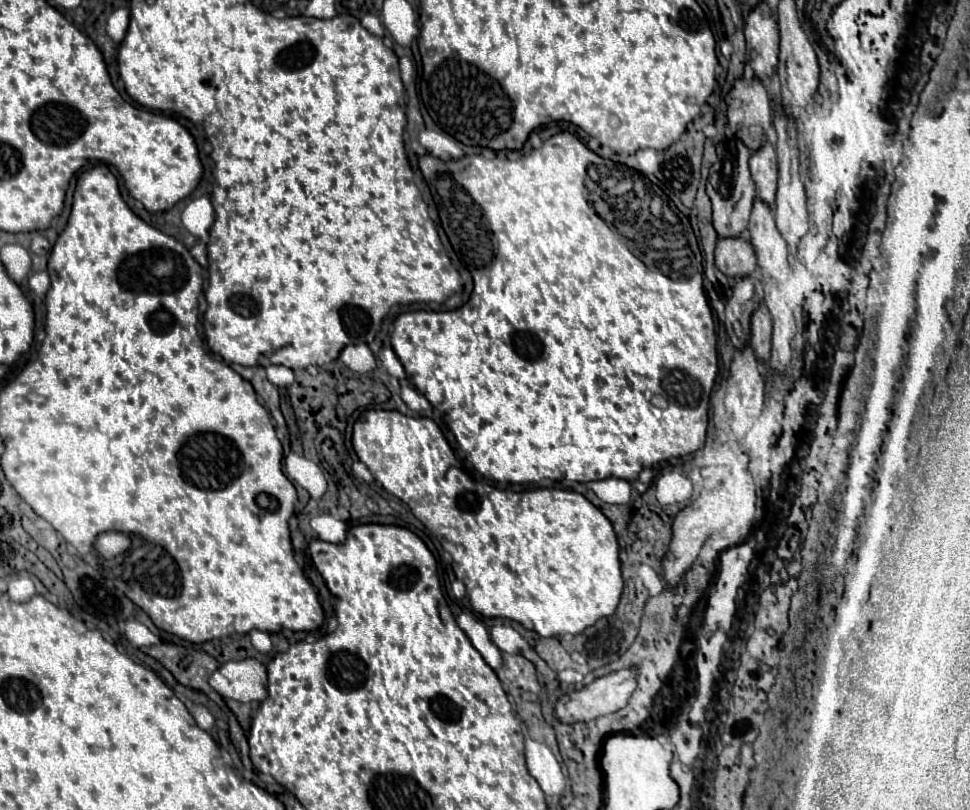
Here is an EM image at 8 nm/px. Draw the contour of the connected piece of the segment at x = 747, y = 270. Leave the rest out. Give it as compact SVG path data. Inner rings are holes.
M748 236L718 238L716 242L716 266L726 276L752 276L756 272L756 252Z

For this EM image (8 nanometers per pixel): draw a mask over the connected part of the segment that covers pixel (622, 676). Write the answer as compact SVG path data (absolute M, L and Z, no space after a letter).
M630 666L624 670L616 670L610 672L606 676L598 676L596 680L592 680L588 686L584 686L580 692L572 692L572 694L564 694L556 706L554 706L554 714L558 716L558 720L574 724L574 722L590 722L602 714L610 714L614 710L620 710L622 706L626 706L630 694L636 688L636 676L638 676L638 668Z

